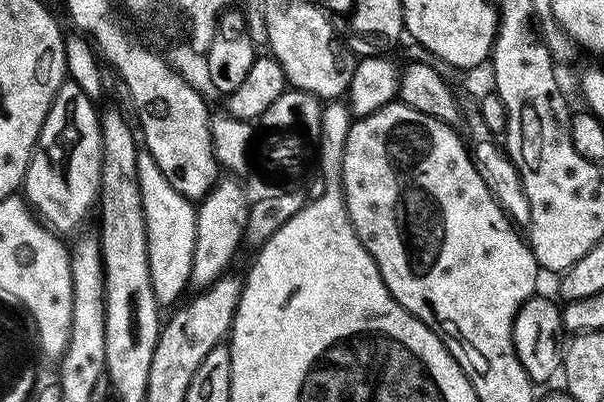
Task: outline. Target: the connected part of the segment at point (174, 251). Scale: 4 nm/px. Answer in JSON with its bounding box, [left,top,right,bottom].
[136,150,197,304]

